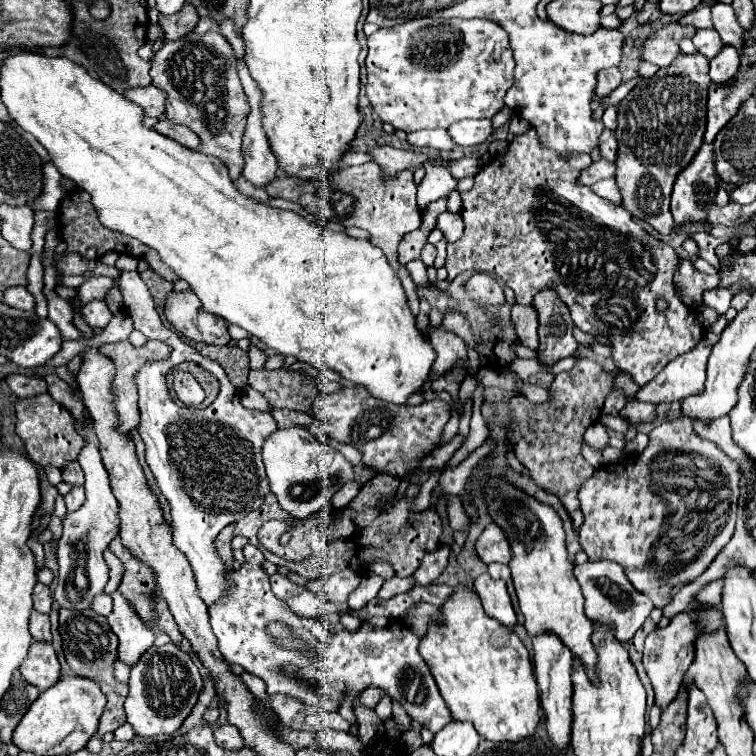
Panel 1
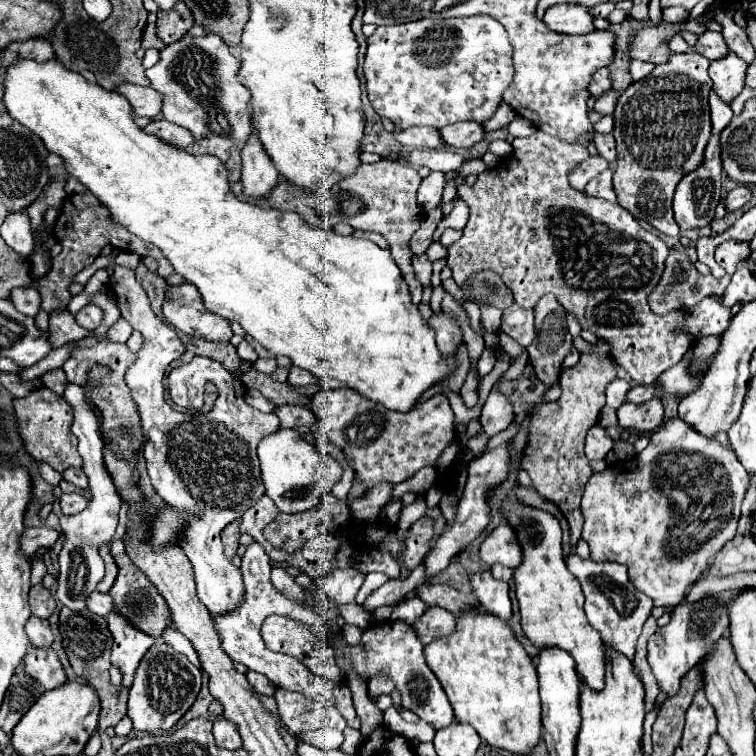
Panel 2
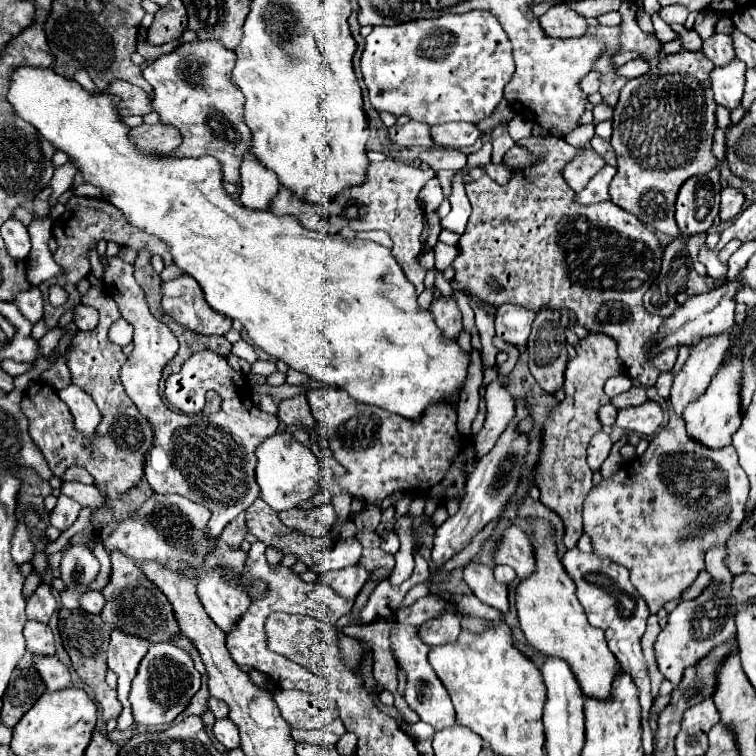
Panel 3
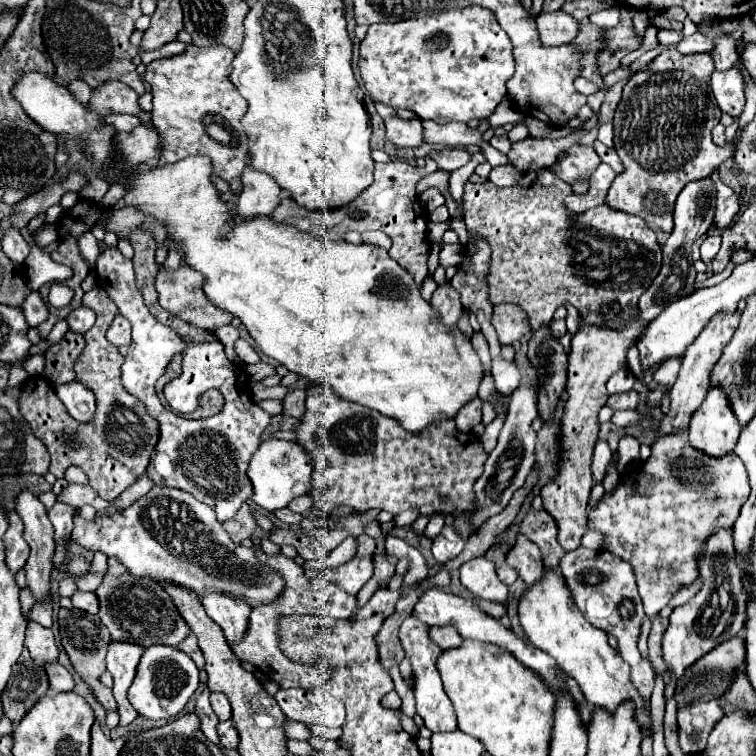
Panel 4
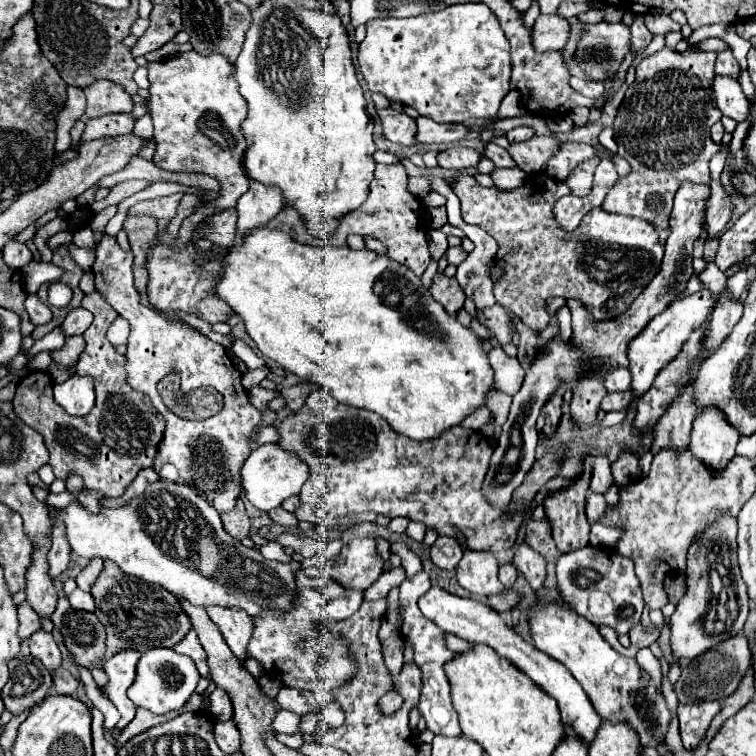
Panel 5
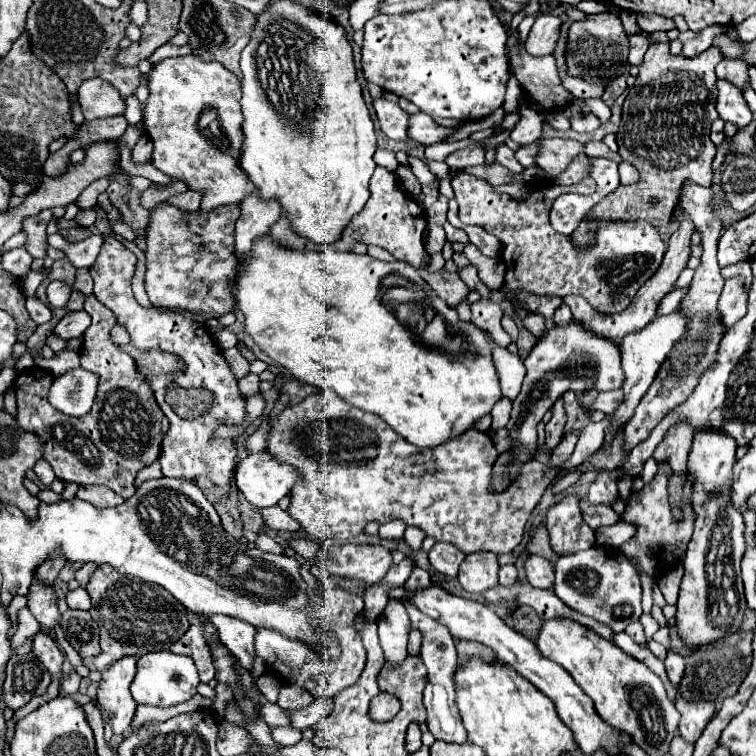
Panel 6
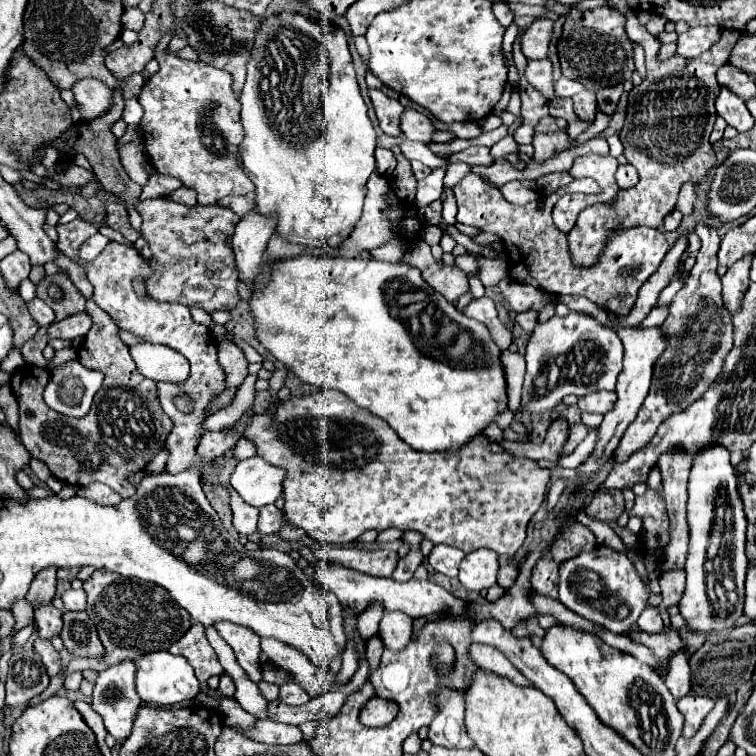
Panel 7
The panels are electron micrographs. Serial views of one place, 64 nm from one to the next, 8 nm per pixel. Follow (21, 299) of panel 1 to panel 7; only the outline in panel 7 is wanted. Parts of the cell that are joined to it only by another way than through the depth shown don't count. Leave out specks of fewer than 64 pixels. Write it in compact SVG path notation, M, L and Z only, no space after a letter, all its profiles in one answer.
M34 298L32 302L28 302L26 308L28 308L28 312L32 314L32 318L34 318L40 326L46 326L46 324L54 322L54 312L52 312L52 308L50 308L48 304L44 304L40 298Z

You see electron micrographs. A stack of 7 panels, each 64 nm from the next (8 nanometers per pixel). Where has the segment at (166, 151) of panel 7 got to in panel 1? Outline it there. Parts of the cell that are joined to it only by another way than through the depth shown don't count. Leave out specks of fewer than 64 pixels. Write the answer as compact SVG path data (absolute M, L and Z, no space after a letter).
M210 30L206 34L190 32L180 40L166 42L152 58L150 76L152 84L168 94L168 120L194 130L202 140L200 152L220 158L228 166L230 178L236 180L244 164L240 146L248 104L238 78L238 62L228 40L216 30Z

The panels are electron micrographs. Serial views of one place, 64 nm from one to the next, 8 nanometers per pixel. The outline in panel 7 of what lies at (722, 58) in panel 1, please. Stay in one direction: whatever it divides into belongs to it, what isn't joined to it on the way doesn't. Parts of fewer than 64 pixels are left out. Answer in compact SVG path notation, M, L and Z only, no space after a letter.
M722 88L718 98L716 98L716 112L718 116L722 116L730 126L734 126L738 132L746 132L754 126L754 118L748 112L746 104L740 102L740 98L732 92L728 92L728 88Z

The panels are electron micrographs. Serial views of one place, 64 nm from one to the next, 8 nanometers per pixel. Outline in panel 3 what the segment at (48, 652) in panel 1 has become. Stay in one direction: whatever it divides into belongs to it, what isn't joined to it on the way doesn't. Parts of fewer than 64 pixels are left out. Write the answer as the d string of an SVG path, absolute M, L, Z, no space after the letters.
M34 656L32 666L40 672L40 678L44 678L44 684L50 692L70 686L68 668L58 660L58 656Z

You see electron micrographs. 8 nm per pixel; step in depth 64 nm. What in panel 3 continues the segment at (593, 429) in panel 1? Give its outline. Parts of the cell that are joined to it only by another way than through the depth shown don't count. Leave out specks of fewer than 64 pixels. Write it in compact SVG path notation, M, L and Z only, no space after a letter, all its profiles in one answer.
M596 432L596 436L592 436L590 444L588 444L588 464L592 470L598 470L602 466L602 462L608 458L612 450L612 440L606 432Z

